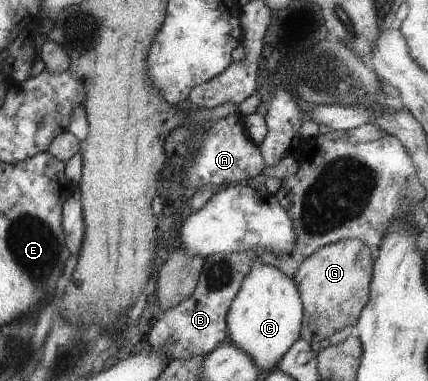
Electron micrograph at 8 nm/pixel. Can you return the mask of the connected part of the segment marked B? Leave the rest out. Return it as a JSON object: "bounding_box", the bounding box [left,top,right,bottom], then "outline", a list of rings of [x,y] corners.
{"bounding_box":[148,250,259,360],"outline":[[[244,250],[229,254],[212,254],[205,259],[194,293],[176,307],[161,313],[160,319],[149,329],[148,343],[152,350],[168,353],[170,360],[203,358],[228,335],[226,316],[243,279],[258,259],[259,251]]]}

